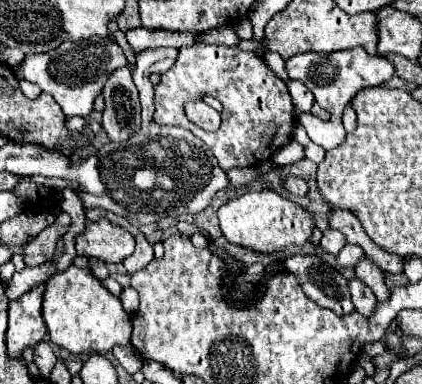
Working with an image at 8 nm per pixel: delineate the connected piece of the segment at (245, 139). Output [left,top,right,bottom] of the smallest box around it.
[153,43,297,171]

